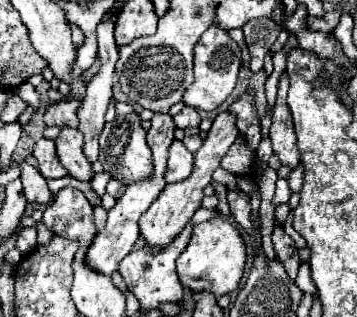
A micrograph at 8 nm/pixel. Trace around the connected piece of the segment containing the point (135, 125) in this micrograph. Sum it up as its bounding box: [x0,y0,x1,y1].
[100,112,152,184]

